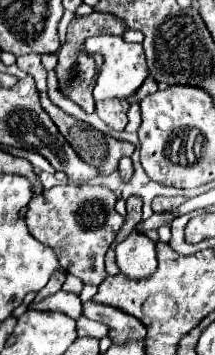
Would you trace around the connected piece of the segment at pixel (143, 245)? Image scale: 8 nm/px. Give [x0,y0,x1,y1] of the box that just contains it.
[116,231,158,280]

